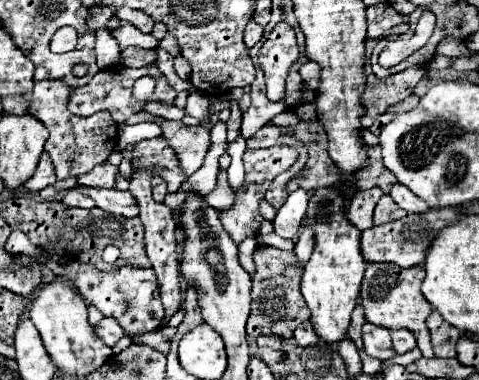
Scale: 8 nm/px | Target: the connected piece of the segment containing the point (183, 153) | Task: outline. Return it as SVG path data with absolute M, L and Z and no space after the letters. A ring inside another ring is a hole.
M140 111L132 115L125 122L118 125L119 129L125 125L134 125L140 122L156 122L164 130L164 138L170 142L170 146L176 150L180 158L180 166L186 176L192 176L204 162L204 156L210 148L210 130L208 128L190 128L184 122L172 122L162 120L152 114Z

